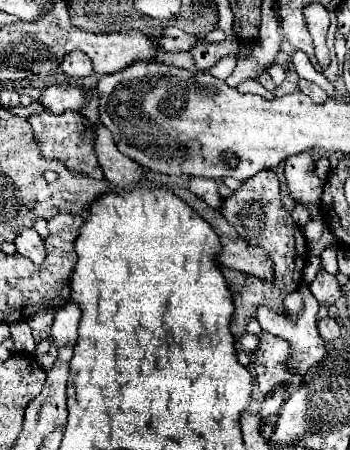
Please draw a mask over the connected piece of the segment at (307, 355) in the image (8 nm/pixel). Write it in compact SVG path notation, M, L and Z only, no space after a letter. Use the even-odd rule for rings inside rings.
M301 283L301 287L299 287L297 291L299 291L301 297L303 297L303 309L301 309L299 313L295 313L295 315L291 315L291 313L287 313L287 315L277 315L277 313L269 311L267 307L257 307L257 309L255 309L255 317L257 317L257 321L259 321L259 325L261 325L263 331L269 331L269 333L273 333L273 335L279 335L279 337L283 337L283 339L287 339L287 341L291 343L293 355L291 355L291 359L289 359L289 367L293 367L297 373L305 375L307 369L309 369L311 365L315 365L317 361L321 361L331 349L327 347L327 343L321 339L321 335L319 335L319 331L317 331L319 301L313 297L313 293L309 291L309 285L307 285L307 283Z

